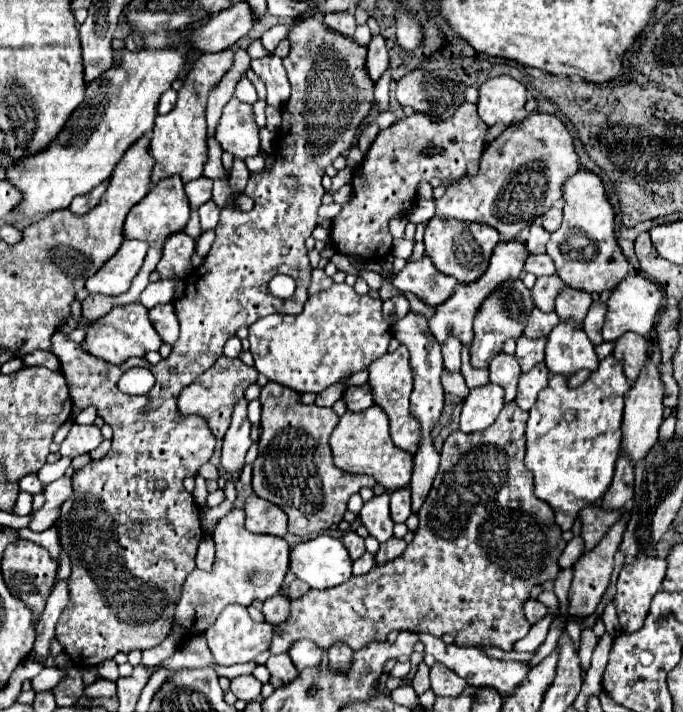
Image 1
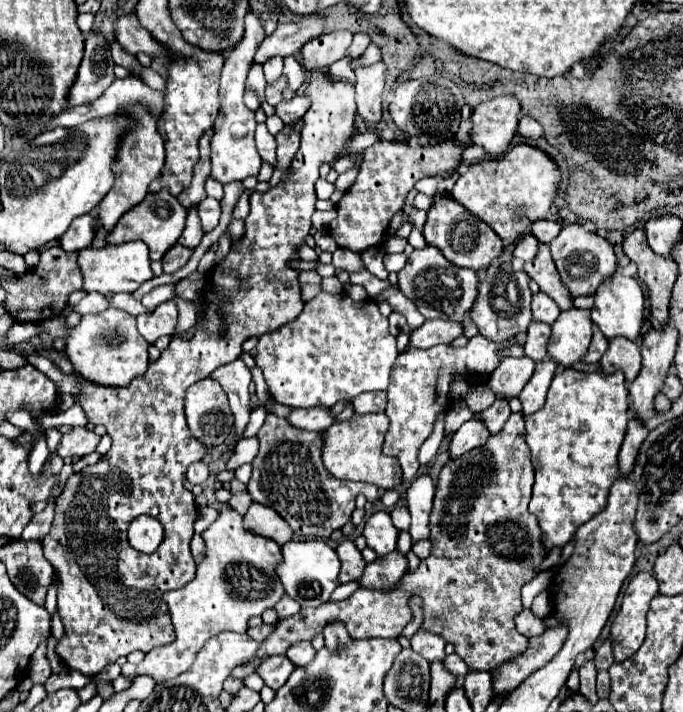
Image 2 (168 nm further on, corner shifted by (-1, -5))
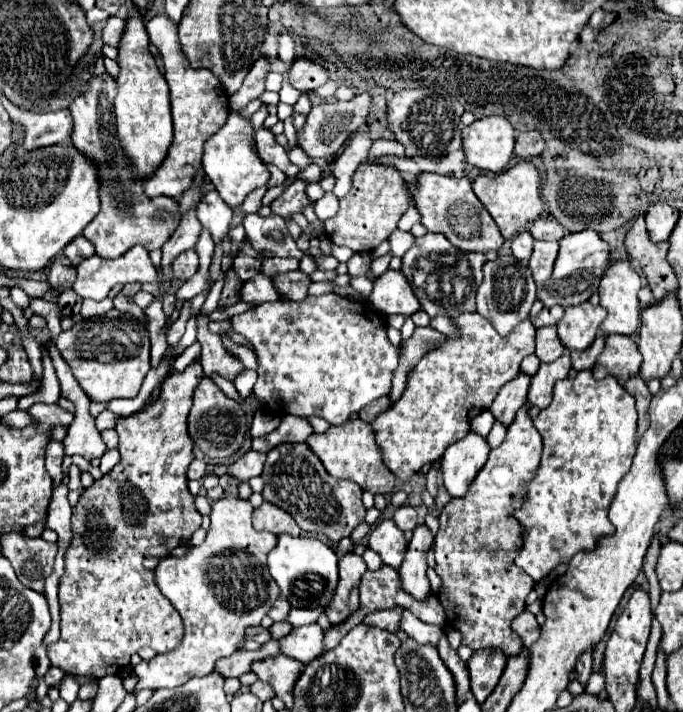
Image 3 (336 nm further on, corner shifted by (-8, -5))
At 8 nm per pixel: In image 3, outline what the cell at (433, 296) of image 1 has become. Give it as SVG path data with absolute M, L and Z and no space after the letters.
M426 233L424 237L416 239L414 247L404 253L402 257L402 273L406 275L414 295L418 297L422 309L434 319L434 317L450 317L456 319L464 313L476 313L476 289L480 287L482 281L482 265L484 265L486 257L482 253L460 253L460 249L456 249L444 235L440 233Z

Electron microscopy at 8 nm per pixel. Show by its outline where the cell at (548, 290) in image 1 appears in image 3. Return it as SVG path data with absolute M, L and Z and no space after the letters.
M544 307L536 317L530 317L530 321L536 329L540 329L540 327L546 327L546 325L556 325L562 319L562 315L564 315L562 307L550 307L550 309Z

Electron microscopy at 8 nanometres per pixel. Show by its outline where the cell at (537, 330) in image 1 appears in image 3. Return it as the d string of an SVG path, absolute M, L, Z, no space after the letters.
M542 327L536 331L536 357L544 363L558 359L564 353L564 345L556 335L556 327Z

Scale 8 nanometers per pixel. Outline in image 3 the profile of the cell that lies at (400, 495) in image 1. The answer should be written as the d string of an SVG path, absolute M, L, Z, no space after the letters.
M410 505L398 507L396 513L394 513L394 521L396 521L396 525L402 531L412 531L418 525L418 521L416 521L416 509L410 507Z

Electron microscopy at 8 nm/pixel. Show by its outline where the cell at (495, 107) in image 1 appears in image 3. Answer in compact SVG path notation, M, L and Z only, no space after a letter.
M490 115L462 129L464 151L470 165L502 173L514 155L516 131L504 115Z

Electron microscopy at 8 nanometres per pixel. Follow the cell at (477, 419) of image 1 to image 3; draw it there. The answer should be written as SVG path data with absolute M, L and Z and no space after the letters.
M470 431L464 439L452 443L444 451L442 475L444 485L452 497L462 497L472 483L472 477L482 469L490 453L486 437Z

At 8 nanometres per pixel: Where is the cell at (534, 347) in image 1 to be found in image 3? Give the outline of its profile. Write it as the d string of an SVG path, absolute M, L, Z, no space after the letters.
M520 373L516 379L508 381L496 395L494 403L490 405L490 411L496 419L500 419L504 425L512 423L512 417L516 411L526 403L526 393L530 387L530 375Z

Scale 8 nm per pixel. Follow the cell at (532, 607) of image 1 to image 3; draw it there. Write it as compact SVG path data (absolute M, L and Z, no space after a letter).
M522 611L514 621L512 621L512 629L520 635L522 643L528 647L528 645L534 645L538 639L540 639L540 625L536 623L536 617L534 613L530 611Z

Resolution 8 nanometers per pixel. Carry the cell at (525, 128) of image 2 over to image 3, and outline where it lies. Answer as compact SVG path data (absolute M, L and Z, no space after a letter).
M536 129L530 131L522 131L516 139L516 149L514 153L518 157L524 159L532 159L534 155L540 155L544 151L544 137L540 137L540 133Z

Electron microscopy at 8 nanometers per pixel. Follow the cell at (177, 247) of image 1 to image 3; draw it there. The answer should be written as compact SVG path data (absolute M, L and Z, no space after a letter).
M188 249L184 253L180 253L174 261L172 261L172 271L178 279L186 281L188 277L192 277L198 269L198 257L196 257L196 251L194 249Z

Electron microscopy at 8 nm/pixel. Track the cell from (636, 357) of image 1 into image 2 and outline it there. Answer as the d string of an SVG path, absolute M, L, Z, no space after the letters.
M615 337L613 341L609 341L609 349L601 357L599 369L603 373L613 373L613 371L621 369L625 375L625 383L629 385L641 371L639 345L635 341L625 339L625 337Z

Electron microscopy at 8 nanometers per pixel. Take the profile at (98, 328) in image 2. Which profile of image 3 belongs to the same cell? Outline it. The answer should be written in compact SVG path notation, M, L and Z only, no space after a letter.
M112 309L108 315L100 317L96 321L96 327L88 327L86 321L76 321L70 331L60 333L56 345L62 353L62 357L66 359L66 363L70 365L76 381L80 383L80 387L84 389L84 393L92 401L110 401L110 399L116 399L116 397L134 397L140 391L146 373L150 371L148 329L144 329L144 325L140 325L140 321L134 319L132 315L118 313L116 309Z

